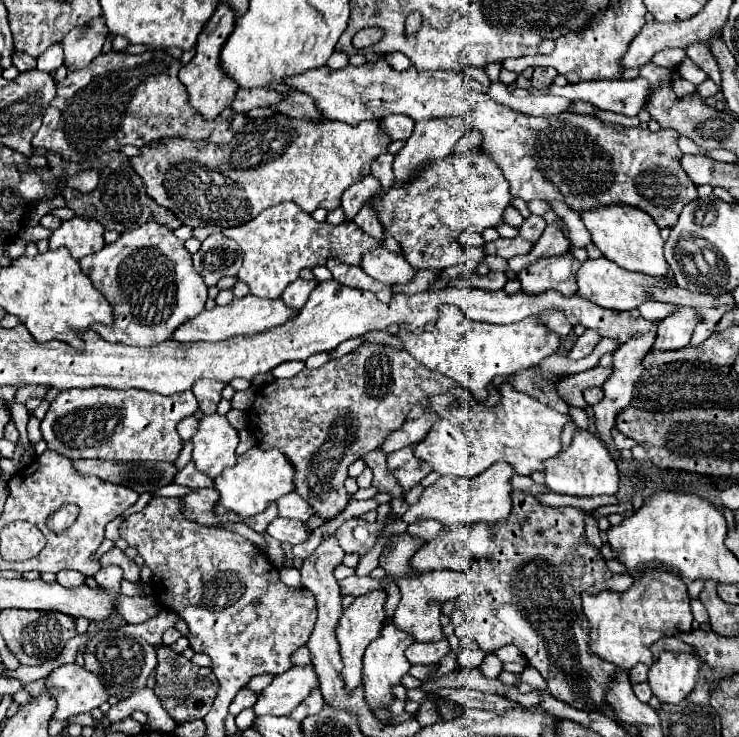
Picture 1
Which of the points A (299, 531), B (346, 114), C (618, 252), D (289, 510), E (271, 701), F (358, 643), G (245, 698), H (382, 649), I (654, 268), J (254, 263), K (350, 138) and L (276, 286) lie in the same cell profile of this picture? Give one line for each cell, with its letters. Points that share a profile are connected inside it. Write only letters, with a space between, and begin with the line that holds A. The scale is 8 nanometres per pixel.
A
B
C I
D
E
F
G
H
J L
K

